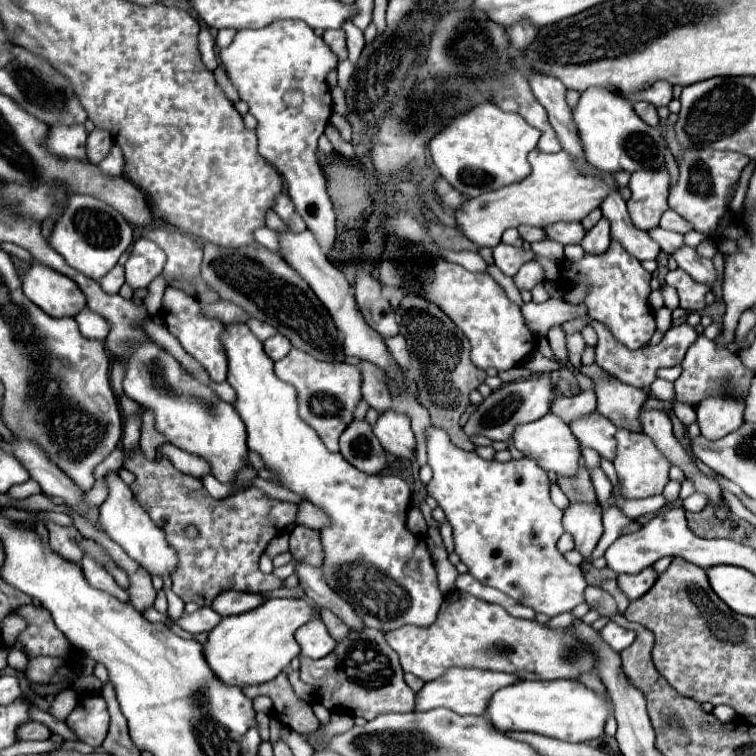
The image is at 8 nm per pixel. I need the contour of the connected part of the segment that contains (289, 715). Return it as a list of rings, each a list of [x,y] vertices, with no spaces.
[[[279,673],[273,681],[267,681],[261,685],[243,687],[243,693],[251,699],[257,695],[271,697],[277,719],[301,735],[315,731],[319,727],[319,721],[311,705],[293,693],[293,687],[287,681],[287,673]]]

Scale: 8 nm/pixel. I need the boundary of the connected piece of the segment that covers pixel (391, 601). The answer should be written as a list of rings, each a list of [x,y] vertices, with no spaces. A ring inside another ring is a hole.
[[[229,323],[221,333],[221,345],[225,349],[229,371],[227,381],[235,389],[233,407],[241,415],[247,427],[247,445],[251,451],[257,451],[273,471],[275,481],[287,489],[303,495],[307,501],[313,501],[331,517],[331,527],[321,531],[325,563],[323,573],[329,585],[337,589],[351,605],[361,613],[367,627],[379,631],[393,631],[403,625],[427,627],[435,621],[441,601],[441,591],[437,585],[437,571],[433,573],[433,559],[427,551],[425,537],[415,535],[407,529],[407,509],[411,503],[411,489],[399,475],[367,475],[353,465],[349,465],[339,453],[329,453],[319,441],[317,433],[299,417],[297,413],[297,393],[293,385],[277,379],[273,371],[273,361],[263,351],[263,343],[249,333],[245,323]]]

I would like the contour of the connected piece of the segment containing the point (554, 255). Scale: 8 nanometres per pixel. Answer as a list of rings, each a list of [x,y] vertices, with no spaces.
[[[539,241],[539,243],[531,243],[531,249],[535,255],[539,257],[547,257],[553,261],[563,261],[563,245],[557,241]]]

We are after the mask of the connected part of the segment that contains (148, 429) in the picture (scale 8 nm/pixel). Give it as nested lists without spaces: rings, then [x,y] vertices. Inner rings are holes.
[[[145,409],[143,411],[143,427],[141,427],[141,447],[149,453],[149,455],[155,455],[157,453],[157,447],[169,443],[163,433],[159,433],[155,429],[155,415],[153,411]]]

